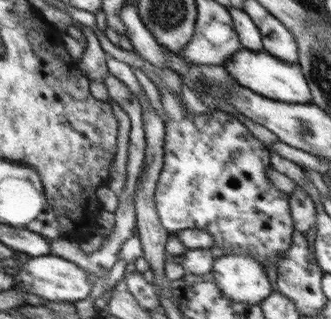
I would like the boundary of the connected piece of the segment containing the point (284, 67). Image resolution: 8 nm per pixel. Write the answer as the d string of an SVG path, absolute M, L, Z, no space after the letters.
M243 48L233 54L223 68L227 68L229 75L233 76L239 85L252 89L255 93L263 97L273 98L275 101L285 101L285 103L309 103L313 102L313 89L308 83L304 70L299 62L284 62L281 58L276 58L269 54L267 50L249 51Z

